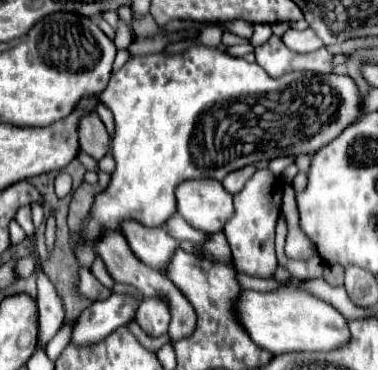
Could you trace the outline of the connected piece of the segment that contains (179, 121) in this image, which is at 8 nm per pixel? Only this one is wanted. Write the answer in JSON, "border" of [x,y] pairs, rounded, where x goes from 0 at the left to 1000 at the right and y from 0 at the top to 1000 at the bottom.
{"border":[[[511,124],[458,151],[347,151],[341,168],[294,205],[262,270],[283,281],[304,314],[304,368],[294,373],[304,459],[288,503],[246,535],[235,584],[220,600],[220,627],[209,632],[214,659],[257,659],[278,622],[320,627],[331,595],[373,600],[389,616],[431,611],[437,595],[463,578],[458,524],[489,481],[553,476],[590,486],[595,470],[653,443],[690,443],[738,422],[833,416],[955,314],[955,254],[929,205],[802,189],[717,211],[680,168],[659,173],[648,157],[622,157],[548,124]]]}

